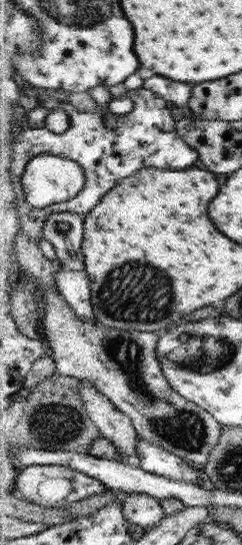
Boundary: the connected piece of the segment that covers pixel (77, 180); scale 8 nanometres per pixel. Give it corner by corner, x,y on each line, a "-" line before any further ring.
41,154
30,161
23,176
23,184
27,192
27,201
41,209
76,198
86,188
87,172
82,164
73,158

